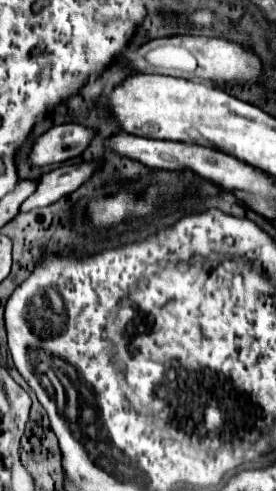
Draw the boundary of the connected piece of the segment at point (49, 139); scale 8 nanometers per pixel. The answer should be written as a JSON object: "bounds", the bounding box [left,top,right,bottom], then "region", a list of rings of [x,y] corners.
{"bounds":[28,123,94,167],"region":[[[74,123],[56,125],[34,141],[28,153],[28,165],[46,167],[78,157],[88,147],[92,135],[94,131],[82,125],[74,125]]]}

